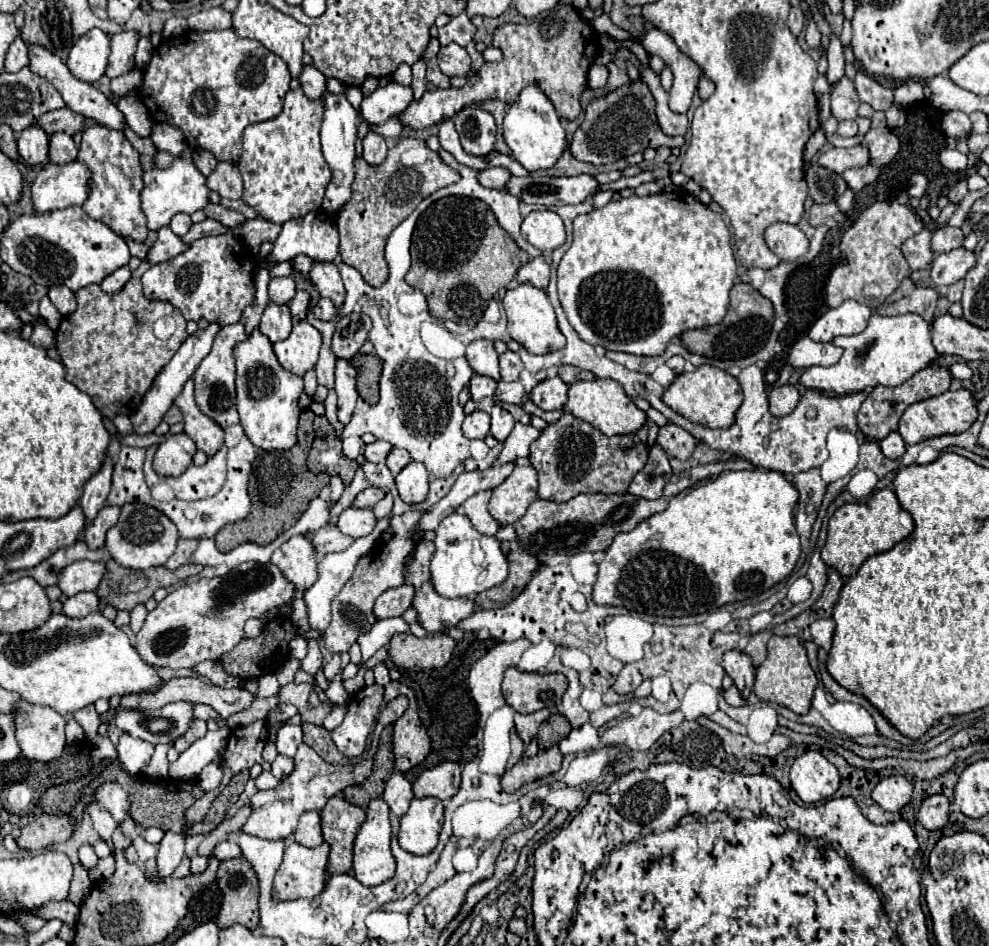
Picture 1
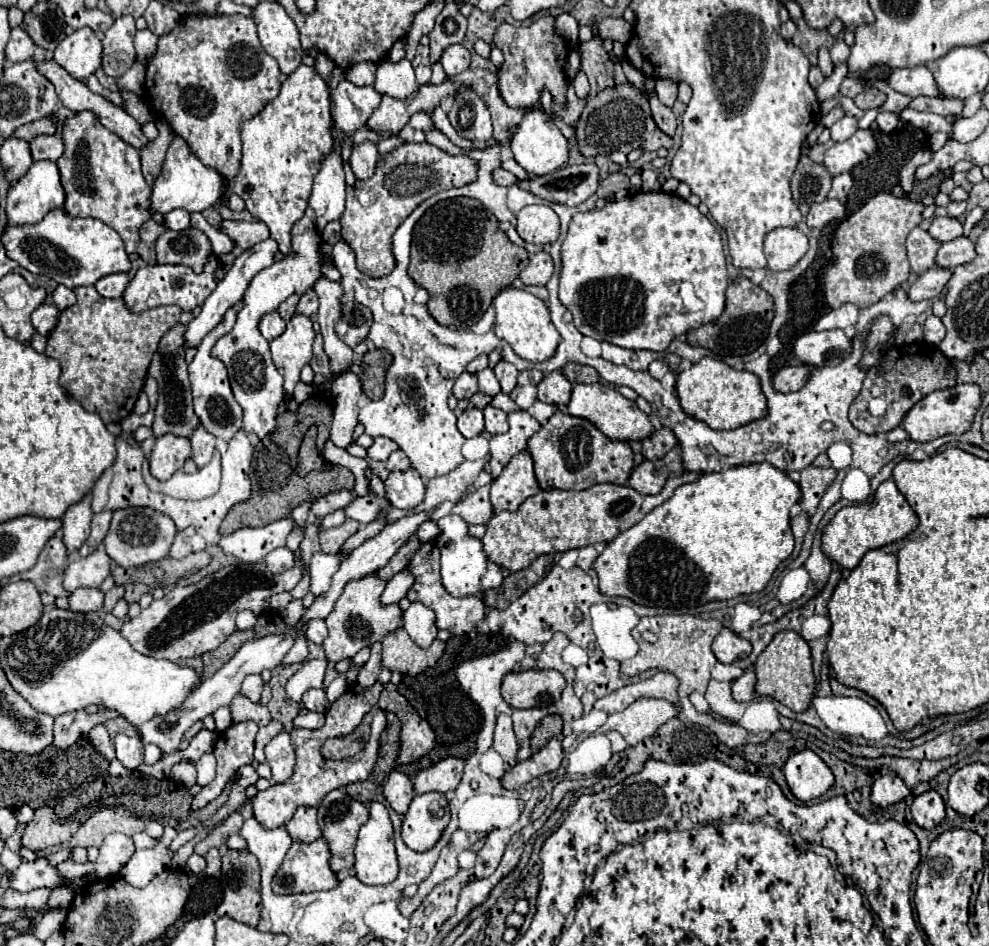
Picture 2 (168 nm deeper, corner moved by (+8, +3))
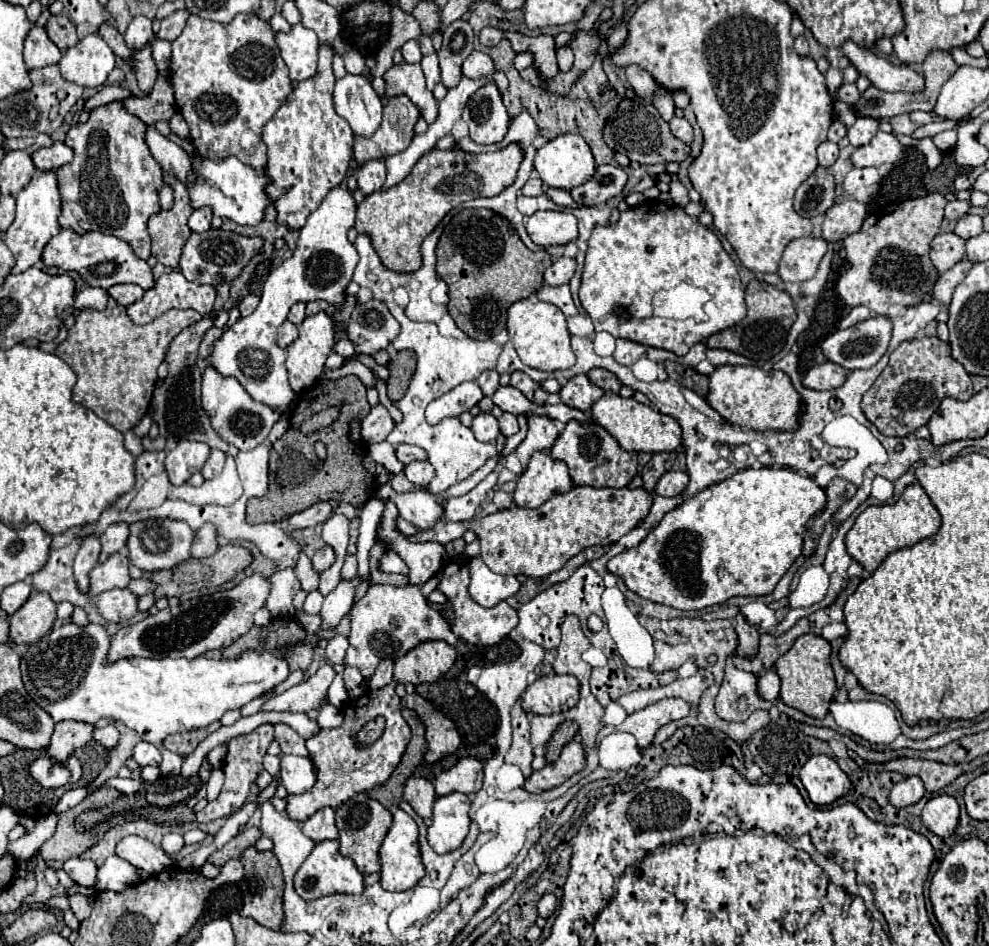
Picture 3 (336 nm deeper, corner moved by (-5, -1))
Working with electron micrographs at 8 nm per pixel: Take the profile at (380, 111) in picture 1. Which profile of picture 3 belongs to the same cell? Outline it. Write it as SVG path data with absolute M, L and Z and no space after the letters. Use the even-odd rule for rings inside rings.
M355 74L335 82L333 104L341 118L345 118L357 136L371 136L381 124L381 100L373 86Z

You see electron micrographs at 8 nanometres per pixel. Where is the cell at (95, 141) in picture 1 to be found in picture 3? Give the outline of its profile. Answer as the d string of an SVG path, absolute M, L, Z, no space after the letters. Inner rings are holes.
M123 102L93 108L85 124L75 124L67 132L65 144L75 152L73 162L55 170L61 194L59 226L71 228L77 234L101 232L117 236L125 240L141 260L151 256L147 220L161 210L159 190L163 188L163 170L149 152L145 132L147 124L129 114ZM109 172L115 182L109 182Z

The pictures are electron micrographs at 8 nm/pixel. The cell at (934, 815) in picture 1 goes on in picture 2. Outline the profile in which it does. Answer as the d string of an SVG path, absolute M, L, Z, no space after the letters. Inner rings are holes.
M928 790L914 798L912 802L912 818L920 828L932 830L944 820L944 800L938 792Z

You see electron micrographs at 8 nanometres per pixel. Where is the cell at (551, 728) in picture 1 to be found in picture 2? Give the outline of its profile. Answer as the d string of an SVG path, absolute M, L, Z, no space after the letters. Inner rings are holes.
M550 714L542 718L530 738L532 752L538 752L544 744L548 744L550 738L560 738L560 734L562 734L562 718L558 714Z

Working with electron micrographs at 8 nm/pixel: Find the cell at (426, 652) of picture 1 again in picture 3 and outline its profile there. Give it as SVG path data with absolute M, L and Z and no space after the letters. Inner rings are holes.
M441 640L425 642L395 662L393 678L401 684L435 682L455 662L455 648Z

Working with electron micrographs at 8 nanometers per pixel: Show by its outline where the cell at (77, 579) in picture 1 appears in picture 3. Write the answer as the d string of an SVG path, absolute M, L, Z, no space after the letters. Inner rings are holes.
M113 554L107 558L107 562L97 564L91 574L91 590L89 594L95 598L101 592L113 590L113 588L127 588L129 586L129 560L125 554Z

